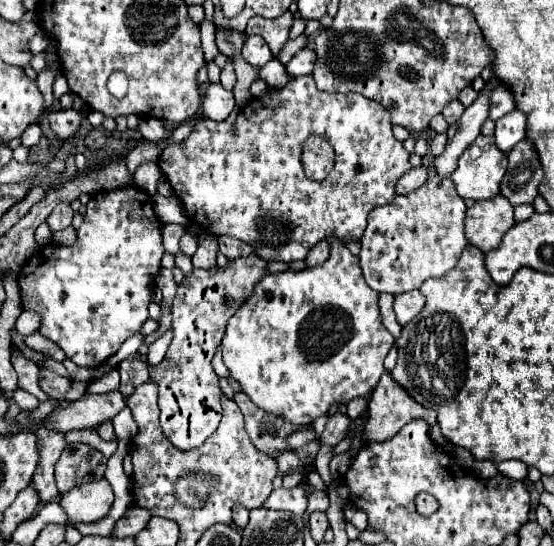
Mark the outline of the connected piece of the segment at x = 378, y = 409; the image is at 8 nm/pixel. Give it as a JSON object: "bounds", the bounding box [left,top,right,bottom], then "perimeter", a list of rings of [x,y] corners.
{"bounds":[365,372,435,442],"perimeter":[[[385,372],[369,398],[369,422],[365,426],[365,442],[393,438],[409,420],[423,418],[435,424],[435,410],[417,404],[405,388],[399,388],[391,374]]]}

